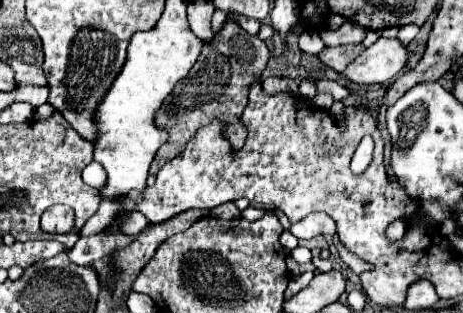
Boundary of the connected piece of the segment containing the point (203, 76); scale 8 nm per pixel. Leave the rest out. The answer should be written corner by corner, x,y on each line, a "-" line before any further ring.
227,21
223,29
215,35
215,39
207,43
201,51
201,57
197,59
193,73
189,73
189,77
181,81
177,89
173,89
169,101
165,101
163,109
159,111
157,123
163,129
169,129
169,141
157,151
157,157
151,165
151,173
157,173
167,161
177,157
185,143
193,137
193,133
201,125
207,125
213,117
221,117
221,121
227,123
227,137
231,145
235,149
241,149
241,145
245,143
245,129
239,123
239,115
247,105
249,85
261,77
267,59
269,49
265,41
249,35
233,21

